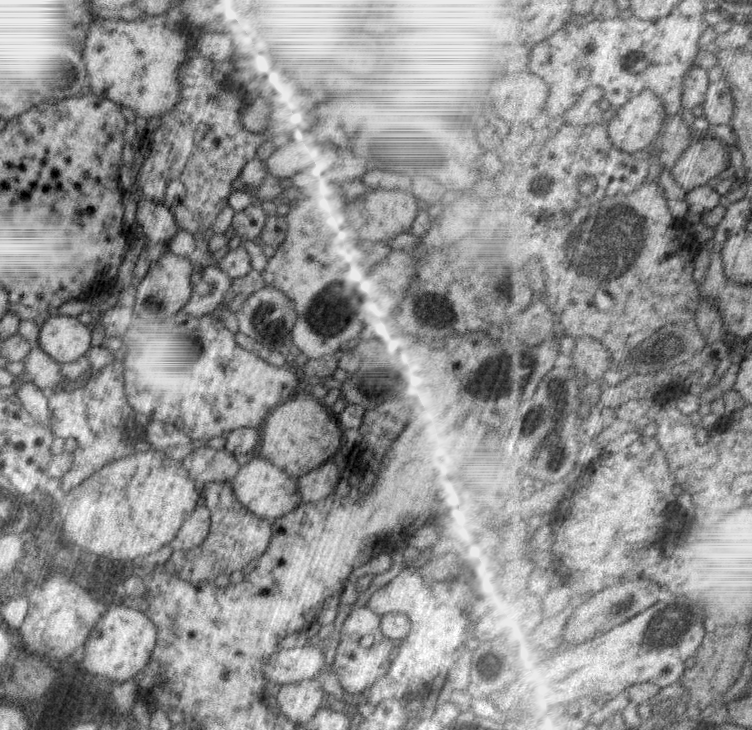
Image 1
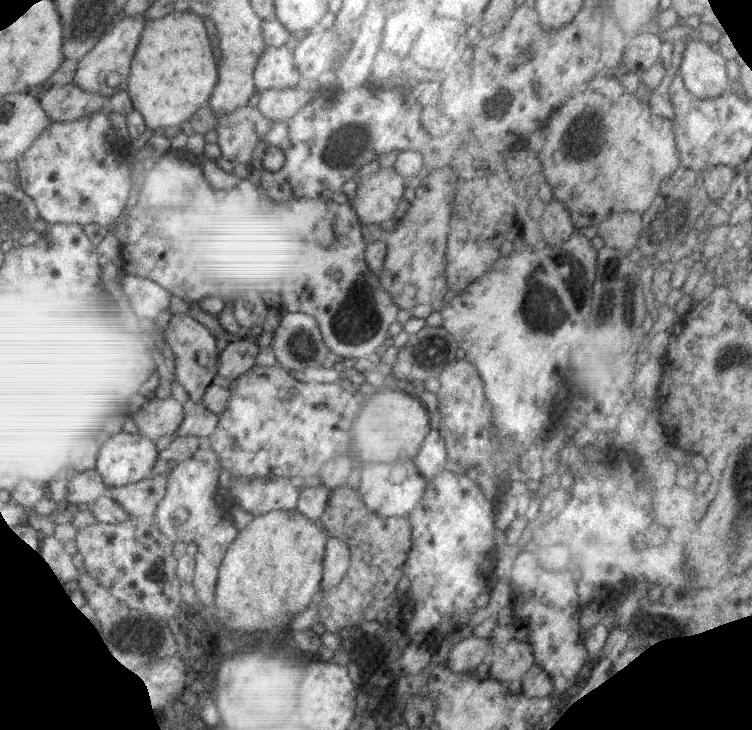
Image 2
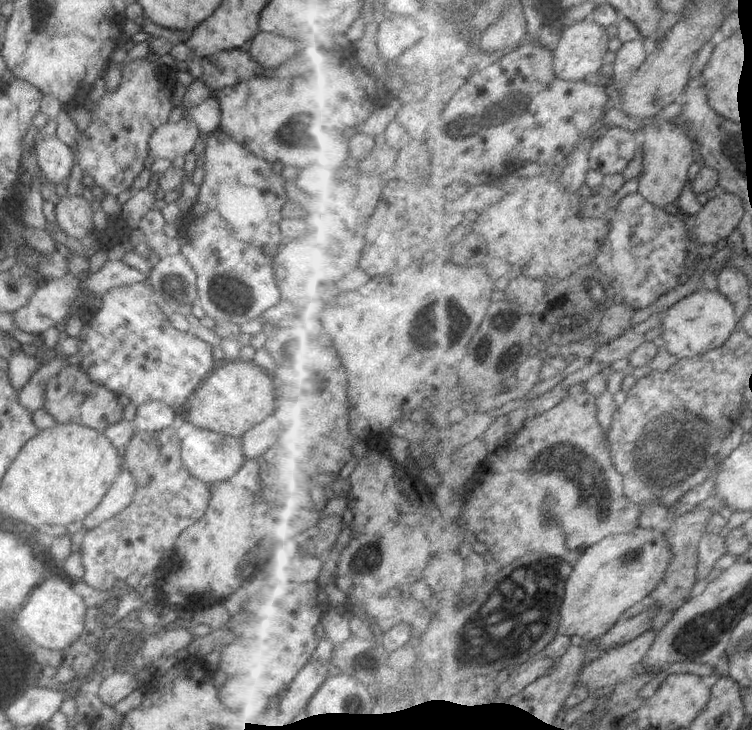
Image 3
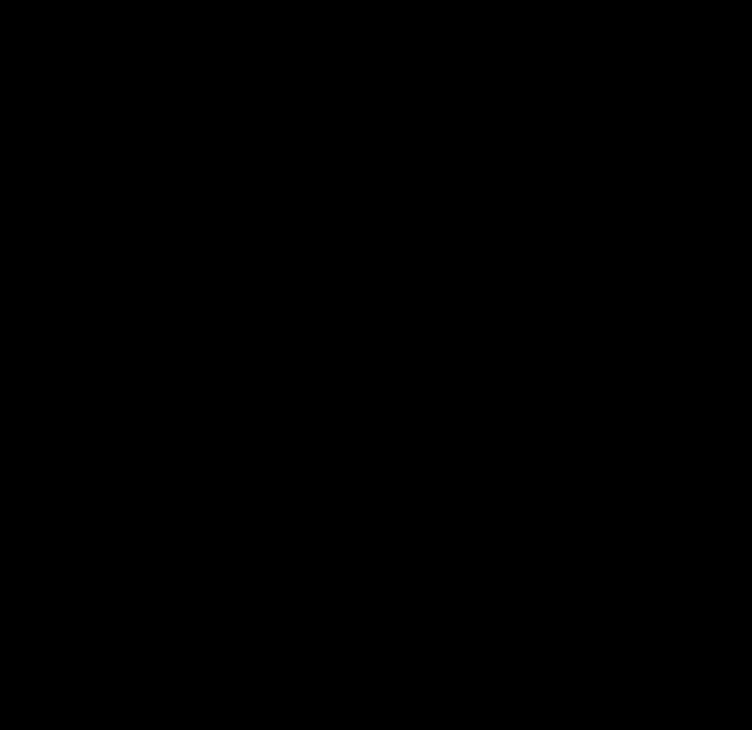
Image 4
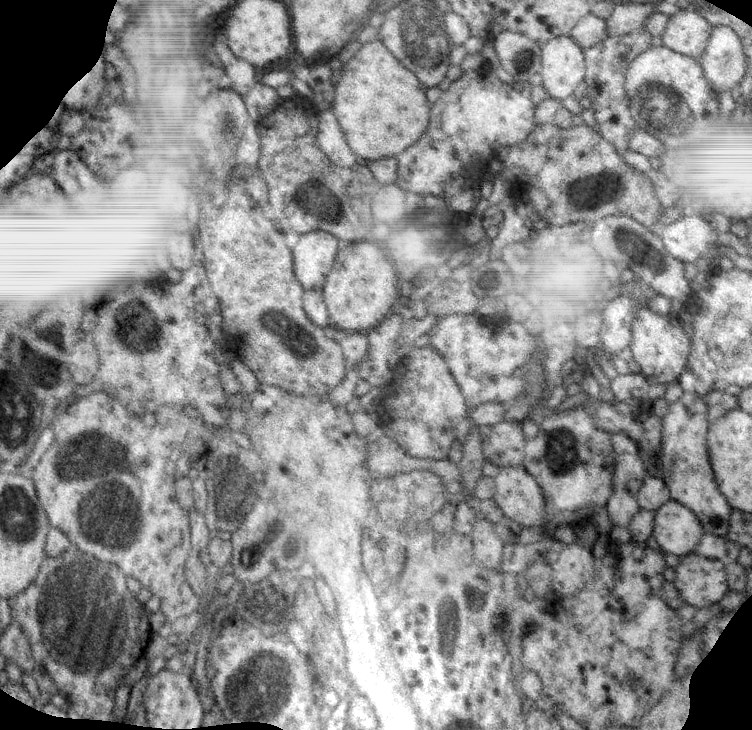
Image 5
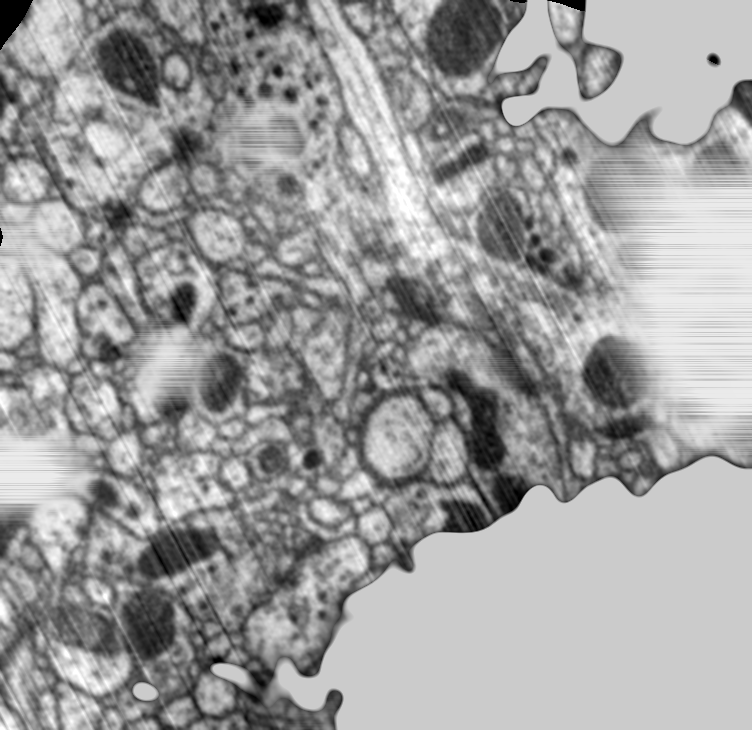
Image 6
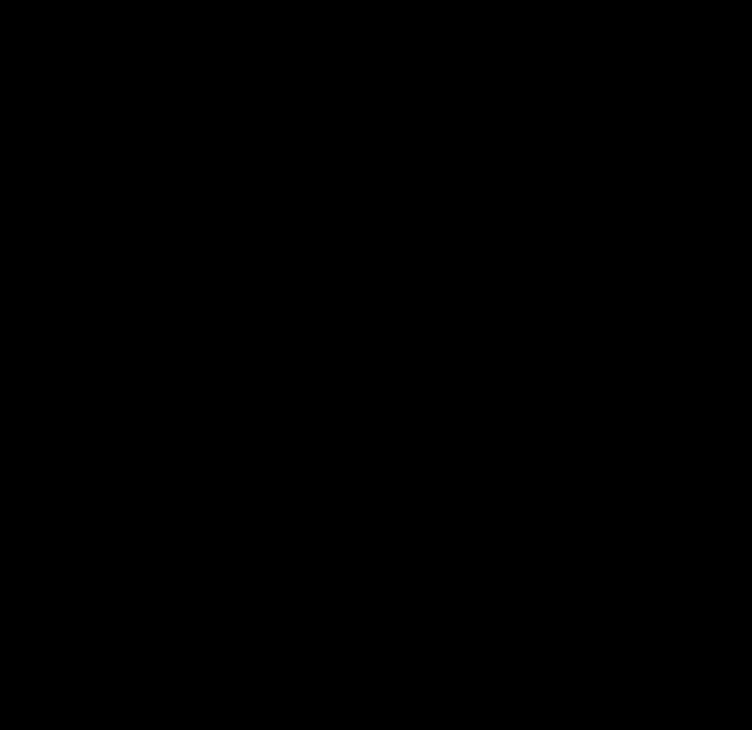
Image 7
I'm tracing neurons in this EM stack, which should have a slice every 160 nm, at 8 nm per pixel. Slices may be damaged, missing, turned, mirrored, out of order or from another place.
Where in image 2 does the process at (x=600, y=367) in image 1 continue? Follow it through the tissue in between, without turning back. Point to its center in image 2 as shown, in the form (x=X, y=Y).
(x=623, y=230)

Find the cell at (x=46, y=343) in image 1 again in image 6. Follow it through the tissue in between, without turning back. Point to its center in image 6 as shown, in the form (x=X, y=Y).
(x=215, y=693)

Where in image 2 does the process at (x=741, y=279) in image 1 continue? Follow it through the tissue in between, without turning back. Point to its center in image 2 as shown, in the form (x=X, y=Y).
(x=704, y=69)

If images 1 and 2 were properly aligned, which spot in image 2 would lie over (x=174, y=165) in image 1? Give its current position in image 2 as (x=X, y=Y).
(x=151, y=252)

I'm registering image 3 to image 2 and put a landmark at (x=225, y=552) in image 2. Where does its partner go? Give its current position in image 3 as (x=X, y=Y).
(x=22, y=441)

